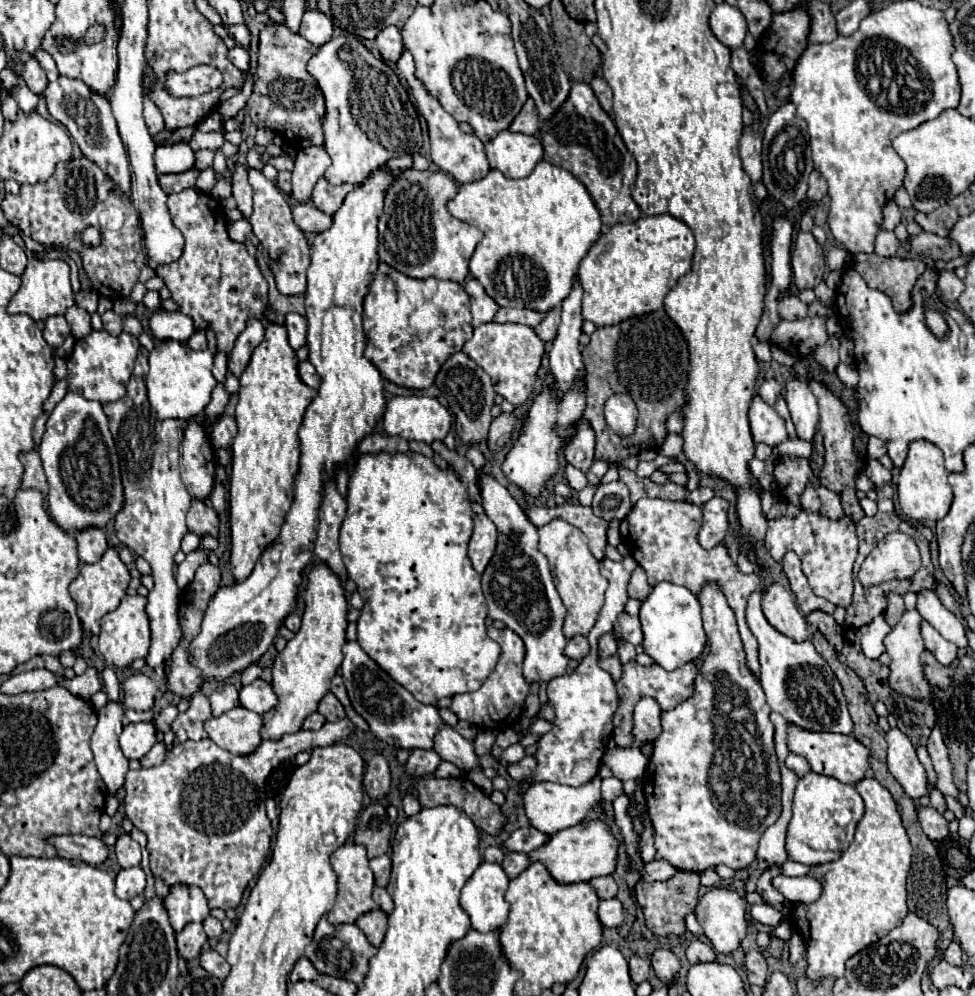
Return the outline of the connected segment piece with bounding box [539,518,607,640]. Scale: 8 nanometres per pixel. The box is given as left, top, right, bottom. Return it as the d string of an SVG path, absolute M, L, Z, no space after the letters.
M553 520L539 528L539 550L547 556L551 572L555 574L555 586L563 598L563 604L567 606L567 618L565 618L565 638L573 638L577 634L587 636L589 630L595 626L599 610L605 602L605 590L607 580L599 572L599 562L591 554L587 540L579 528L571 528L565 520Z

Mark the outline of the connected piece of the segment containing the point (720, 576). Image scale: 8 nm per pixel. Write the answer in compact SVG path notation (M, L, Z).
M639 498L631 512L621 520L621 540L629 548L631 556L637 560L637 564L647 572L649 586L655 586L663 580L679 584L689 588L693 594L699 594L703 584L709 580L715 580L721 590L725 592L727 600L731 602L731 608L735 610L741 640L747 652L747 664L753 674L759 676L759 652L757 652L757 640L751 636L751 630L747 628L743 616L747 606L747 596L751 592L761 588L761 582L757 574L743 574L733 558L727 552L727 544L721 542L711 550L705 550L699 540L697 532L703 522L703 506L695 506L689 502L673 502L673 500L661 500L661 498Z

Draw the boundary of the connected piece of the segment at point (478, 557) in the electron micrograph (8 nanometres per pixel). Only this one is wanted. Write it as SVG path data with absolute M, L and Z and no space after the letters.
M487 514L473 516L473 536L469 540L469 560L477 572L489 564L497 544L497 528L487 518Z

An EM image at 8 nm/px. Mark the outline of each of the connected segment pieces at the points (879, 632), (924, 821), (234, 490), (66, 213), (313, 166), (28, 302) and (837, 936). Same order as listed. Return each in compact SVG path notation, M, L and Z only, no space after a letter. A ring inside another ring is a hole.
M883 614L875 616L869 624L863 624L859 628L859 632L861 632L861 646L863 646L865 656L867 658L879 658L885 652L883 638L891 632L891 626L887 624L885 616Z
M921 806L917 812L921 828L931 840L943 840L949 834L949 822L933 806Z
M267 322L263 342L253 350L249 366L241 374L235 420L239 434L233 440L233 470L229 480L231 514L231 572L235 582L245 580L263 550L275 542L287 510L293 502L291 482L299 470L297 430L303 412L317 392L309 388L297 372L299 360L287 342L283 324Z
M83 156L63 162L45 184L21 186L17 196L5 194L3 212L7 220L21 230L23 236L29 236L35 242L47 246L57 244L79 252L83 268L99 294L125 298L127 292L129 296L137 282L139 270L145 264L139 216L131 208L129 200L121 192L115 192L111 180L107 180L107 176L103 176L103 172L91 164L91 160ZM87 228L97 228L99 240L95 244L87 244L83 240L83 232Z
M309 146L297 154L293 168L293 182L291 182L293 202L299 204L311 200L311 188L315 186L315 180L325 174L329 164L331 158L325 152L325 146Z
M31 260L21 280L21 288L15 292L7 306L7 312L11 314L29 314L33 320L45 320L49 316L65 314L65 310L75 304L69 284L69 264L65 260Z
M863 778L855 790L865 802L865 814L857 824L855 840L847 852L829 864L819 864L807 872L821 880L823 890L819 900L811 904L795 902L789 910L789 920L807 942L807 978L839 978L845 972L845 962L863 950L867 944L883 938L891 928L903 922L907 914L907 872L911 866L913 848L901 824L897 804L889 790L875 778Z

